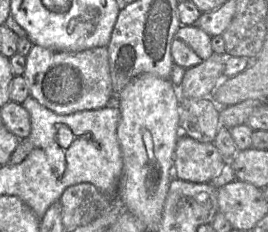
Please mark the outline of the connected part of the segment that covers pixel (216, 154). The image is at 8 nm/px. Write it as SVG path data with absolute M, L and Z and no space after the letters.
M181 134L173 157L173 177L208 183L219 174L226 161L213 143L199 142Z

